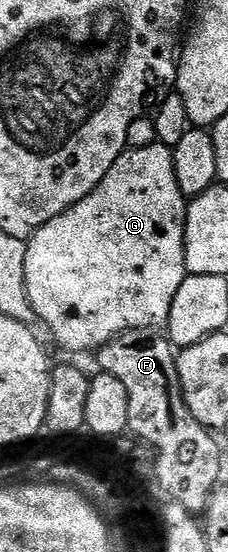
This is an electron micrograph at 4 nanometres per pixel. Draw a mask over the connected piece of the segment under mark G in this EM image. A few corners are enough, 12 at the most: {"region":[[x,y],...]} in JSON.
{"region":[[169,146],[123,150],[26,243],[66,350],[165,327],[188,277]]}

